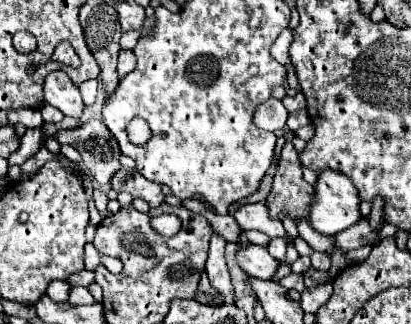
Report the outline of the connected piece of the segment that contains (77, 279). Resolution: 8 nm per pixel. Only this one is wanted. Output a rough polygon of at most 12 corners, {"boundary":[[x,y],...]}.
{"boundary":[[80,271],[66,279],[70,285],[88,287],[94,281],[92,271]]}

